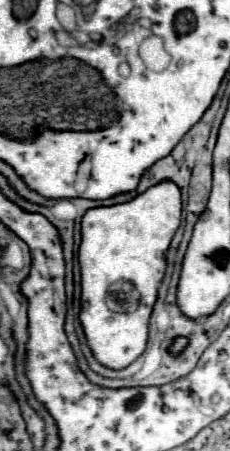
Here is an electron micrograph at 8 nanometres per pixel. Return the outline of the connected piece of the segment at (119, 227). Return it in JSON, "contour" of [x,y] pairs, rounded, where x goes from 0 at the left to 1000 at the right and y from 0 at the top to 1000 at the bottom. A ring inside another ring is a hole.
{"contour":[[[696,404],[626,430],[591,435],[548,452],[400,461],[357,483],[357,537],[339,550],[339,581],[357,608],[357,687],[348,714],[409,794],[487,820],[548,816],[574,807],[635,772],[643,754],[643,710],[661,678],[678,670],[687,634],[722,603],[722,554],[757,514],[787,497],[787,426],[757,404]]]}

